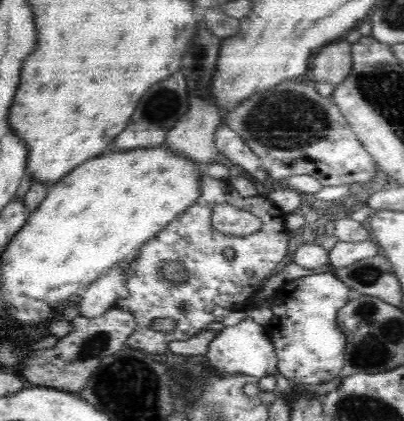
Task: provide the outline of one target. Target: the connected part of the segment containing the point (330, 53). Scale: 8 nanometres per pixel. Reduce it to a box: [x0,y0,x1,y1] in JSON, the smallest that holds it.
[311,42,353,86]

